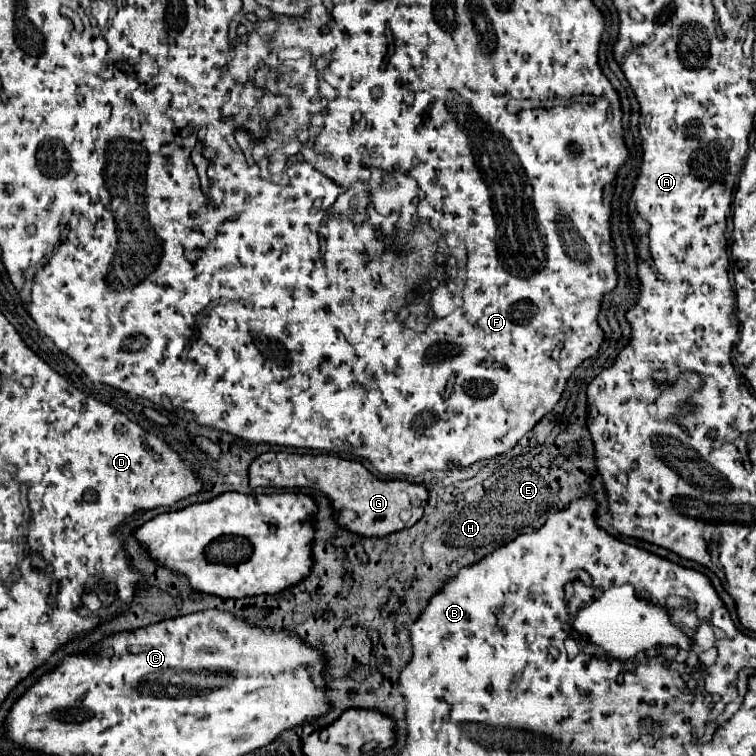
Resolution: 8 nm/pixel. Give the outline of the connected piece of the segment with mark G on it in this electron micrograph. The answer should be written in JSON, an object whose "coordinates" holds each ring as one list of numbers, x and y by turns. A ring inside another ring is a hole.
{"coordinates":[[263,453,249,467,249,485,257,487,277,487,277,489,301,489,315,487,325,493,335,509,351,509,357,513,351,521,349,531,365,537,385,537,389,533,407,529,423,517,423,509,429,499,425,485,415,485,405,479,381,481,373,477,361,463,333,457,333,455,299,455,299,453],[419,497,423,501,421,509,411,507,411,499]]}

